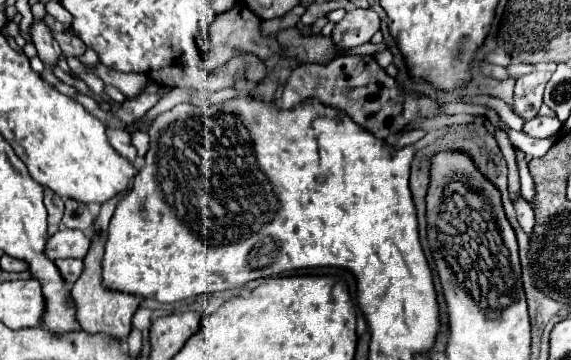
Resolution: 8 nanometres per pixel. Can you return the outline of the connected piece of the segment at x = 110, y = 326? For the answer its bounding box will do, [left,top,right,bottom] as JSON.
[72,230,140,342]

